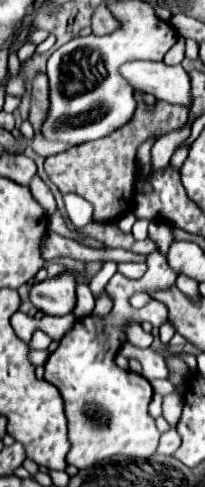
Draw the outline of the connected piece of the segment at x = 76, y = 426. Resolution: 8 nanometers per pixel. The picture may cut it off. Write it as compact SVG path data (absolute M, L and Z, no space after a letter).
M152 252L148 256L148 270L142 280L128 280L116 272L106 286L113 299L110 314L84 316L76 320L70 332L60 340L60 346L48 356L44 378L60 390L68 418L68 464L76 468L90 468L94 462L110 456L149 458L154 454L160 432L148 414L152 386L144 376L118 368L114 356L126 342L126 324L150 322L152 326L162 326L168 320L168 308L162 302L153 299L148 306L138 310L130 306L130 296L150 288L172 288L174 284L174 272L170 270L166 256L160 252Z

